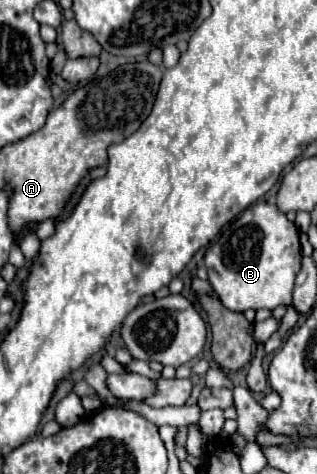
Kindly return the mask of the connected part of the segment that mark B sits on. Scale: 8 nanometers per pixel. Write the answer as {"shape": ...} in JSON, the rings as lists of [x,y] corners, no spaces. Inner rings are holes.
{"shape":[[[257,202],[237,216],[221,232],[219,240],[209,246],[205,266],[219,300],[233,312],[291,306],[295,276],[301,268],[299,230],[275,204]]]}

